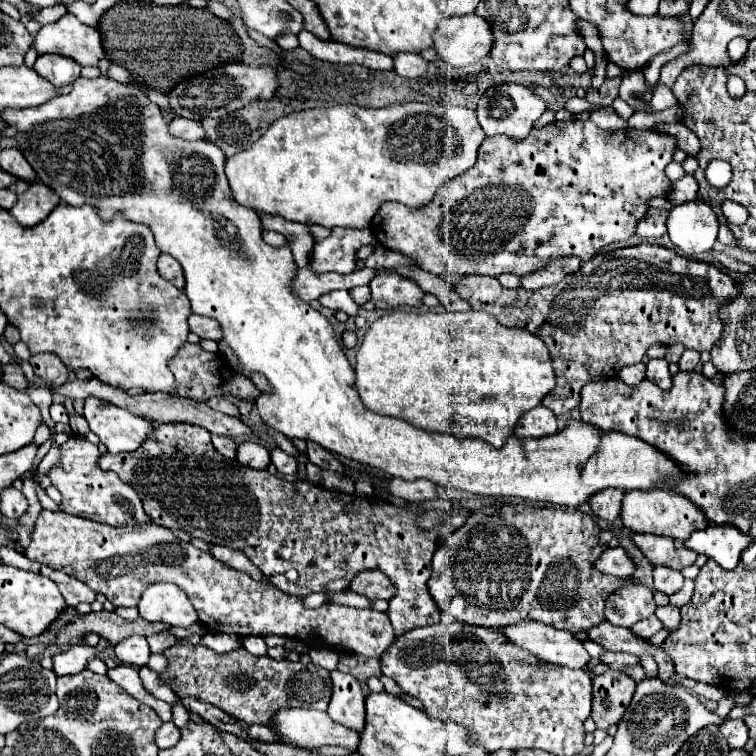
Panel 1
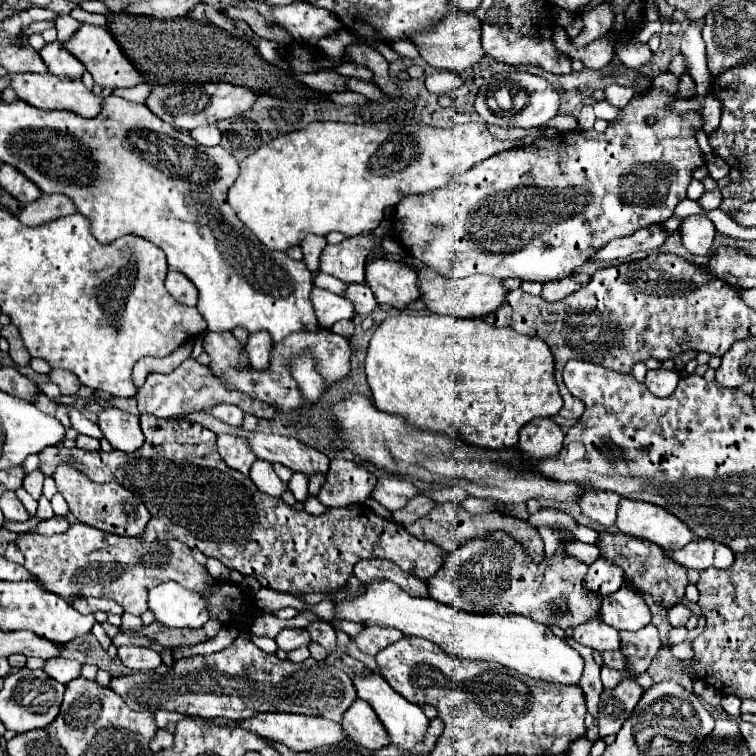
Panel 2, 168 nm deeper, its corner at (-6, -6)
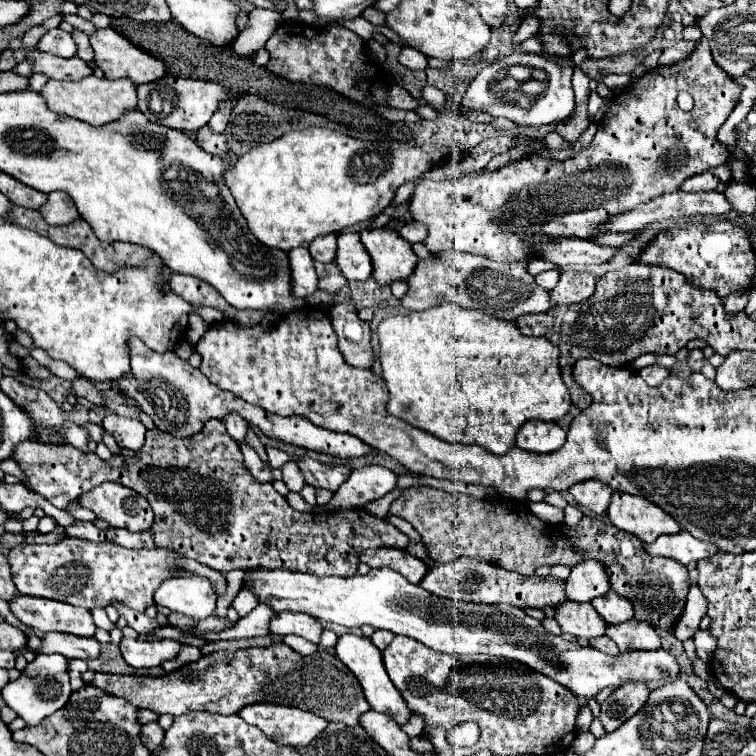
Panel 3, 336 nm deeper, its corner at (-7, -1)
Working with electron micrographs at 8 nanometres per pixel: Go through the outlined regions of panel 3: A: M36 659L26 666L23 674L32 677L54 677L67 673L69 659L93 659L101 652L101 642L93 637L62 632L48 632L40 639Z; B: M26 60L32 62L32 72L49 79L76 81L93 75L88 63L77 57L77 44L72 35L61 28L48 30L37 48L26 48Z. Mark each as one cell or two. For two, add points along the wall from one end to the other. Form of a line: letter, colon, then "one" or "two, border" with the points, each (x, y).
A: two, border (37, 654), (61, 653), (69, 658)
B: two, border (37, 48), (60, 57), (76, 57)

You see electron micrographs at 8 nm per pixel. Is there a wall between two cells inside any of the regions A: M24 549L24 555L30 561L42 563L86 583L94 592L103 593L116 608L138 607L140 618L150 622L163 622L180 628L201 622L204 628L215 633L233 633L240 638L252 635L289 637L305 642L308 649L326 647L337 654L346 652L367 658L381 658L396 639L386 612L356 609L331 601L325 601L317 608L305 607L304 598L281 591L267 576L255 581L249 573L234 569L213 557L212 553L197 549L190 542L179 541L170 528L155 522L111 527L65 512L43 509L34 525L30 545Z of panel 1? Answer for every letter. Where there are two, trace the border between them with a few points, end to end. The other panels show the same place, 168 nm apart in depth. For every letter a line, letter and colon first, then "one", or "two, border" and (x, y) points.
A: two, border (137, 606), (140, 596), (151, 584), (173, 582), (192, 604), (198, 621)

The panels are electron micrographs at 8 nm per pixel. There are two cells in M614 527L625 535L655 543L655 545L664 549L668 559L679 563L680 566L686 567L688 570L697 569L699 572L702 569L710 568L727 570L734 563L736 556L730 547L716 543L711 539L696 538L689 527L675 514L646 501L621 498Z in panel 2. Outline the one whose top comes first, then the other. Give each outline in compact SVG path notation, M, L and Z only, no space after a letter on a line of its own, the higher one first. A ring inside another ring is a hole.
M624 498L619 500L614 527L625 535L655 543L664 551L683 549L696 538L683 521L663 507Z
M695 538L687 543L683 549L665 551L668 559L671 559L680 566L689 569L716 568L727 570L734 563L736 554L721 543L711 539Z

